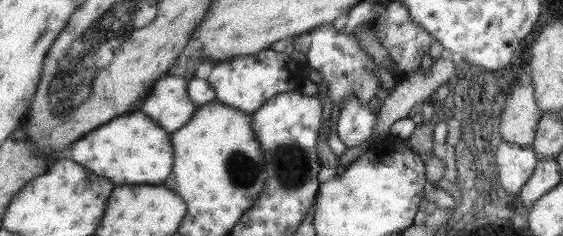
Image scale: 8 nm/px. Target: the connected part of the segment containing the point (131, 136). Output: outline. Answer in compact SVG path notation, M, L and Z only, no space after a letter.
M139 110L117 116L90 131L70 145L65 155L116 186L161 184L172 173L172 162L175 161L170 135Z

